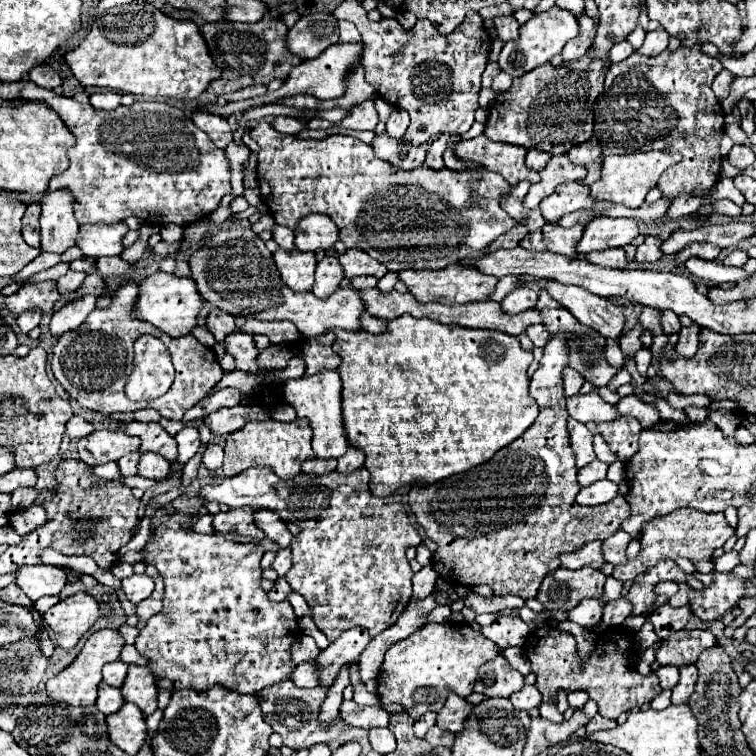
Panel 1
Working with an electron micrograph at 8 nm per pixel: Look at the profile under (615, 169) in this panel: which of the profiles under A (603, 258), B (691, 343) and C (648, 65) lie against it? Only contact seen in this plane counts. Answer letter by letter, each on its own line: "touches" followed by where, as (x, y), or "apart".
A: apart
B: apart
C: touches (647, 151)

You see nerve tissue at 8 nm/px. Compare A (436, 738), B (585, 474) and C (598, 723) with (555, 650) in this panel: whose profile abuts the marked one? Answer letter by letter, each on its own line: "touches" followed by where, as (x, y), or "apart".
A: apart
B: apart
C: touches (606, 717)

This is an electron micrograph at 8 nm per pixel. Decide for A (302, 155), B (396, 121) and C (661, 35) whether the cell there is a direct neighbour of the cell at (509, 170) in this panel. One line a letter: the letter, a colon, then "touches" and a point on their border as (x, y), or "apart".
A: touches (493, 171)
B: apart
C: apart

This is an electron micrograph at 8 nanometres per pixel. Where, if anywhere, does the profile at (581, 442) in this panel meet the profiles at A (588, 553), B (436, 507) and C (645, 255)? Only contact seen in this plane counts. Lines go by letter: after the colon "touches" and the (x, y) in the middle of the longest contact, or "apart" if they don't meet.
A: apart
B: touches (570, 443)
C: apart

